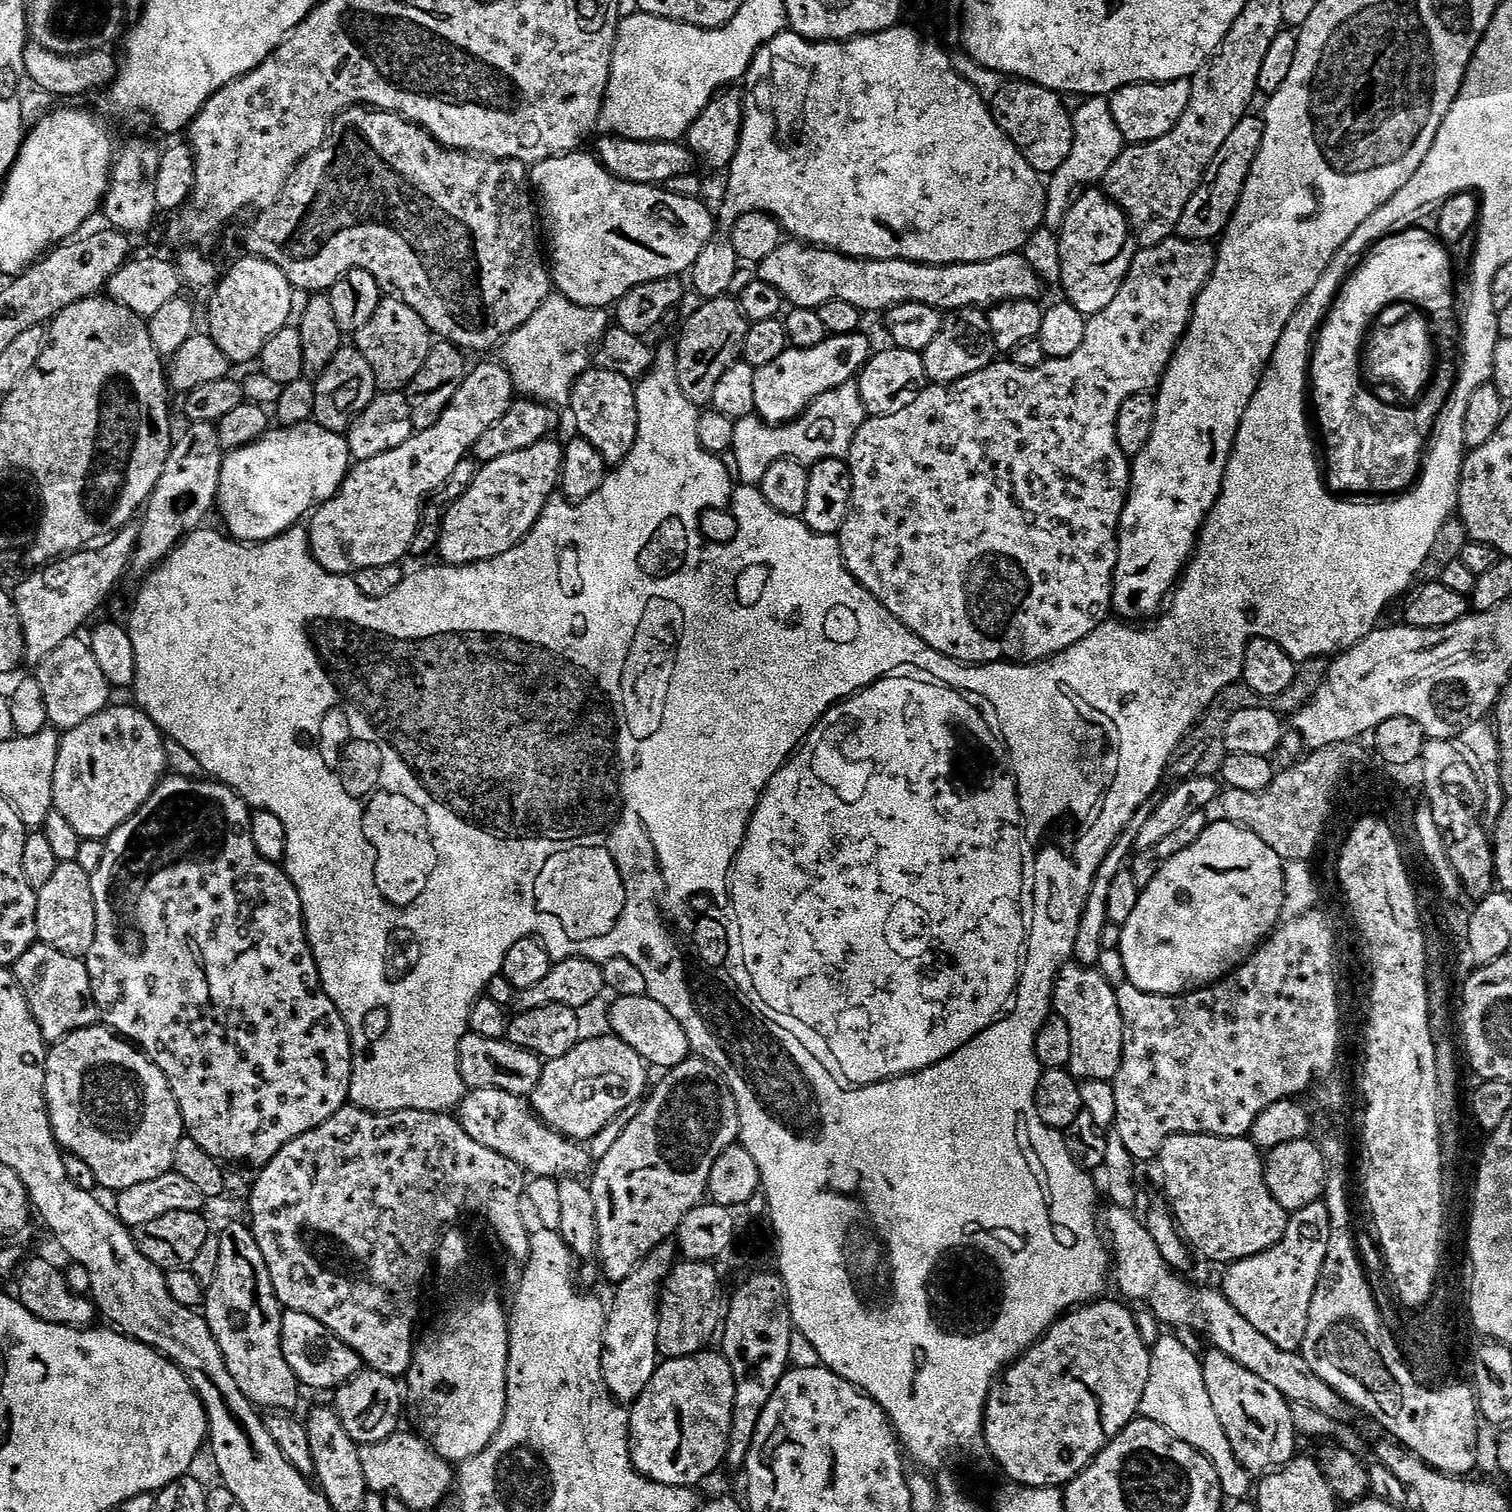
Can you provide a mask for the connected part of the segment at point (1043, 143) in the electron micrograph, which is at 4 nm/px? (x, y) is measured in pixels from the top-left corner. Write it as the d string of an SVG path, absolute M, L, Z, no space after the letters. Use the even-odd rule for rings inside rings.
M1009 79L990 98L992 116L1000 130L1026 158L1026 162L1038 174L1051 174L1070 158L1070 146L1074 146L1072 112L1063 104L1061 93L1052 92L1028 80Z

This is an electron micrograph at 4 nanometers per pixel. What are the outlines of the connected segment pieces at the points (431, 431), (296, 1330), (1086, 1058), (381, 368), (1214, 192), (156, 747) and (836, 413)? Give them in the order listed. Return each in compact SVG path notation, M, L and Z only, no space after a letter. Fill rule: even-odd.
M503 363L480 364L465 375L462 386L434 426L419 429L409 440L402 442L402 446L394 446L394 450L386 450L369 460L353 463L336 494L319 505L307 521L308 546L312 557L328 572L341 574L357 574L363 568L384 568L387 564L398 563L407 554L420 528L420 503L424 495L442 487L455 474L464 455L471 453L476 443L507 414L508 407L514 403L512 392L512 376Z
M288 1310L280 1323L282 1354L290 1370L294 1370L297 1381L308 1388L329 1388L335 1390L345 1384L356 1372L361 1371L360 1356L346 1342L339 1340L329 1328L322 1326L318 1318L305 1312Z
M1069 962L1056 972L1056 981L1052 991L1052 1006L1055 1015L1061 1016L1070 1026L1070 1062L1068 1068L1077 1081L1115 1080L1122 1066L1122 1046L1124 1045L1124 1027L1122 1026L1122 1010L1118 1010L1116 988L1100 973L1096 966Z
M395 294L385 295L378 310L374 310L374 318L354 333L355 347L360 349L366 362L370 362L377 385L384 390L400 390L407 386L414 374L422 370L422 362L426 362L426 354L433 343L434 336L428 331L427 322Z
M1249 114L1241 117L1238 126L1230 130L1226 142L1222 142L1218 154L1210 162L1198 190L1186 202L1186 210L1180 219L1179 239L1193 242L1212 242L1224 235L1226 226L1242 198L1246 178L1254 166L1254 158L1262 146L1264 121L1259 115Z
M120 704L115 706L109 706L103 708L100 712L94 714L90 718L86 718L84 722L78 726L67 729L61 735L60 749L58 750L58 762L54 766L54 790L52 791L52 807L60 816L77 832L77 837L83 840L98 840L104 842L108 839L113 831L119 826L125 825L128 819L135 814L136 811L143 809L148 799L152 798L152 790L155 786L156 780L158 780L157 770L159 769L161 761L166 760L168 752L166 751L165 737L162 735L162 729L160 729L155 722L149 718L147 712L139 706L131 706L127 708L126 705Z
M847 382L822 394L805 412L787 424L774 425L755 414L744 416L736 421L734 442L730 449L730 456L736 459L735 475L741 485L759 486L766 470L770 470L778 458L794 458L811 466L826 458L847 457L854 434L858 434L865 419L866 409L859 383L856 382Z

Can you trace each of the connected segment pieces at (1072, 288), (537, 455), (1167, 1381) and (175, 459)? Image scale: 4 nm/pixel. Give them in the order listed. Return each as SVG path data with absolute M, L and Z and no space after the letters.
M1096 186L1083 189L1073 200L1062 226L1058 229L1058 235L1062 254L1062 274L1059 287L1064 288L1063 299L1067 300L1069 304L1073 304L1086 318L1106 310L1106 306L1110 306L1110 302L1114 302L1114 294L1118 294L1118 290L1130 270L1132 259L1135 258L1138 251L1137 241L1132 234L1122 234L1122 228L1118 228L1114 216L1102 206L1102 190Z
M545 438L525 448L515 448L513 452L493 455L488 462L469 482L468 489L444 512L444 521L440 524L439 559L445 564L473 564L479 560L489 560L519 544L538 522L548 501L553 499L555 492L552 491L557 491L560 467L564 465L564 450L561 441Z
M1168 1334L1161 1335L1160 1339L1151 1345L1150 1351L1152 1353L1150 1378L1146 1378L1146 1390L1142 1394L1139 1415L1158 1422L1158 1426L1166 1426L1170 1434L1182 1438L1182 1442L1194 1446L1194 1450L1201 1452L1214 1466L1220 1479L1221 1493L1228 1500L1245 1499L1253 1491L1254 1476L1242 1467L1238 1458L1234 1458L1234 1450L1230 1450L1230 1438L1226 1438L1226 1430L1222 1430L1222 1422L1218 1422L1218 1414L1214 1414L1214 1406L1210 1403L1210 1393L1206 1391L1206 1378L1201 1357L1195 1356L1178 1337L1168 1336Z
M197 420L187 425L184 433L175 437L162 478L154 486L143 509L144 521L138 524L136 545L130 556L133 572L150 572L172 549L188 535L205 523L208 511L216 508L216 495L220 485L220 471L225 453L216 433L217 425L206 420Z

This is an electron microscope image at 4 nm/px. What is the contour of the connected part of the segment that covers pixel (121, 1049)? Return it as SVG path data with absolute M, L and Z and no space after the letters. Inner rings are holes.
M95 1023L59 1037L47 1049L43 1065L48 1116L53 1122L59 1121L60 1092L66 1091L68 1087L80 1092L80 1108L84 1113L72 1116L64 1125L59 1125L58 1132L63 1137L63 1147L69 1153L72 1151L78 1159L84 1160L85 1166L96 1175L102 1187L123 1190L153 1180L172 1168L174 1150L186 1135L186 1119L180 1113L180 1104L172 1093L173 1085L168 1077L135 1043L121 1038L111 1028Z

